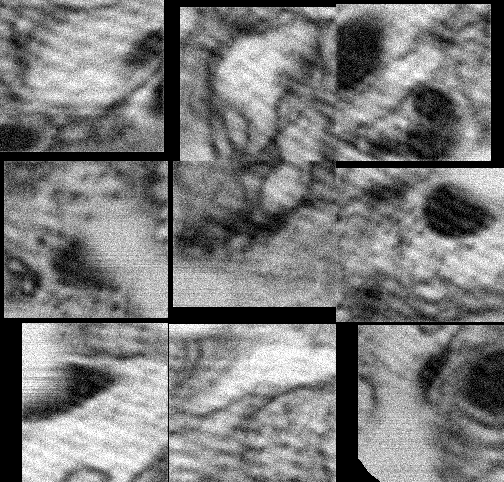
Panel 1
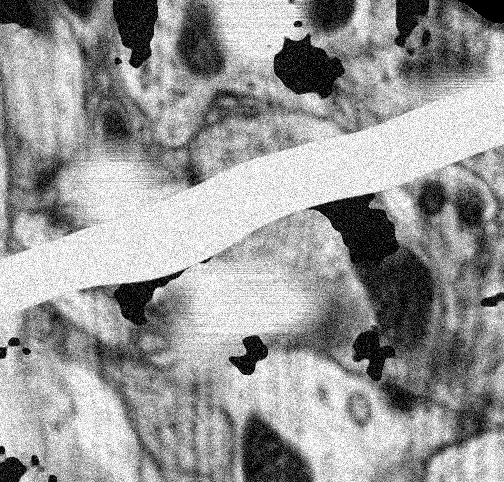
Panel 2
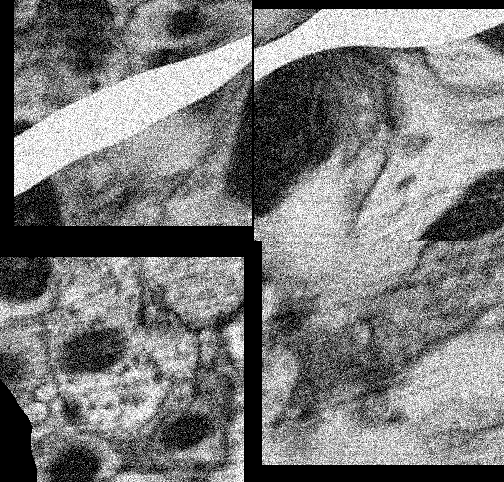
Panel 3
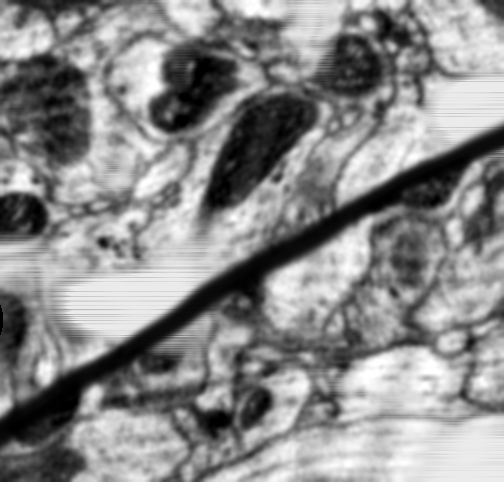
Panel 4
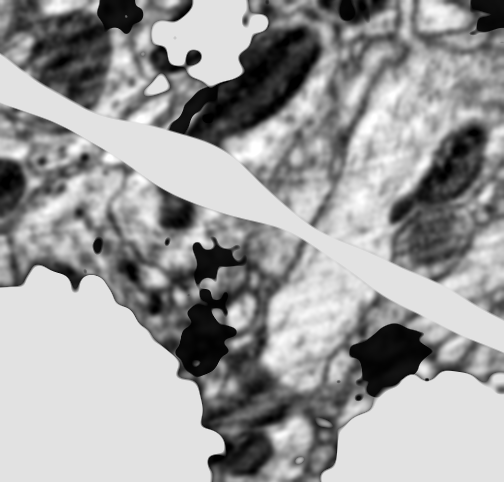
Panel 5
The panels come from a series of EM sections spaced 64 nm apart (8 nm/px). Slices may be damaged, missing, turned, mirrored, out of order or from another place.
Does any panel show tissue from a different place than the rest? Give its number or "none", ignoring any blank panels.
none

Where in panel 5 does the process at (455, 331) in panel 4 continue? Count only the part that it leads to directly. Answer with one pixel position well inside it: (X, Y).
(454, 347)

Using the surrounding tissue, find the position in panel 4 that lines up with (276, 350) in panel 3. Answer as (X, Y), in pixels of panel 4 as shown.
(238, 313)

